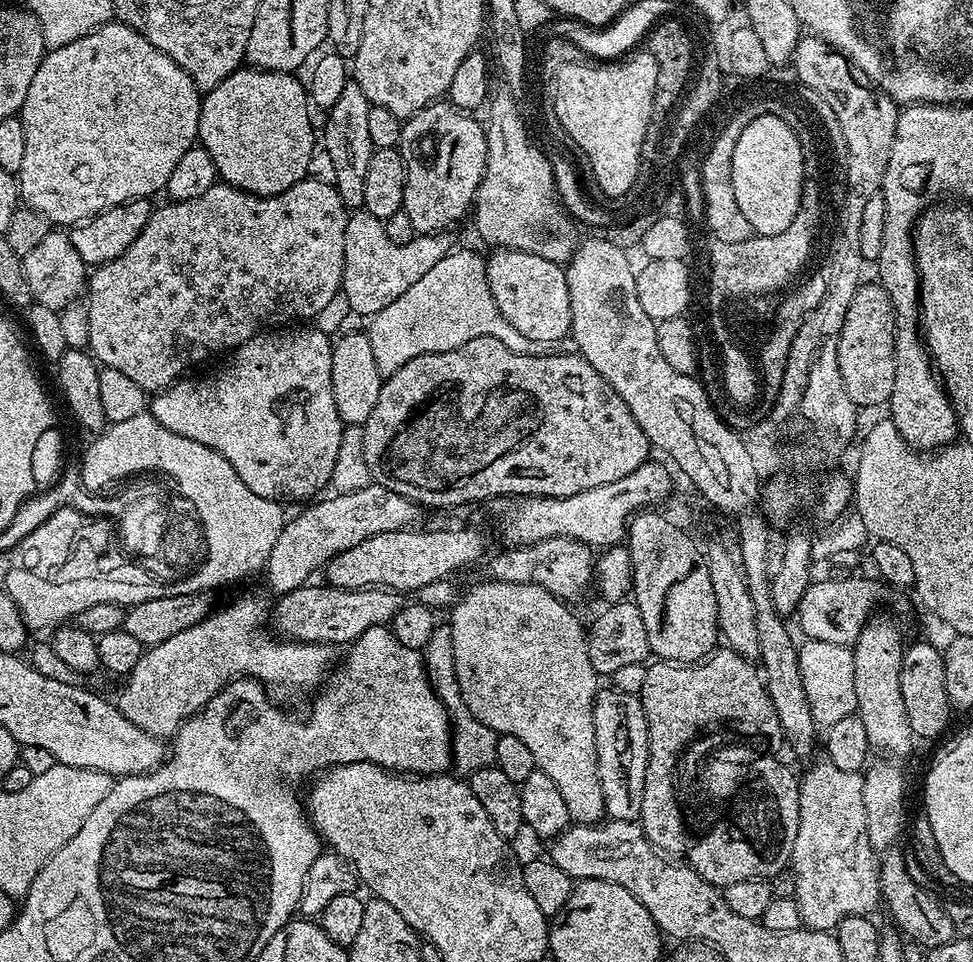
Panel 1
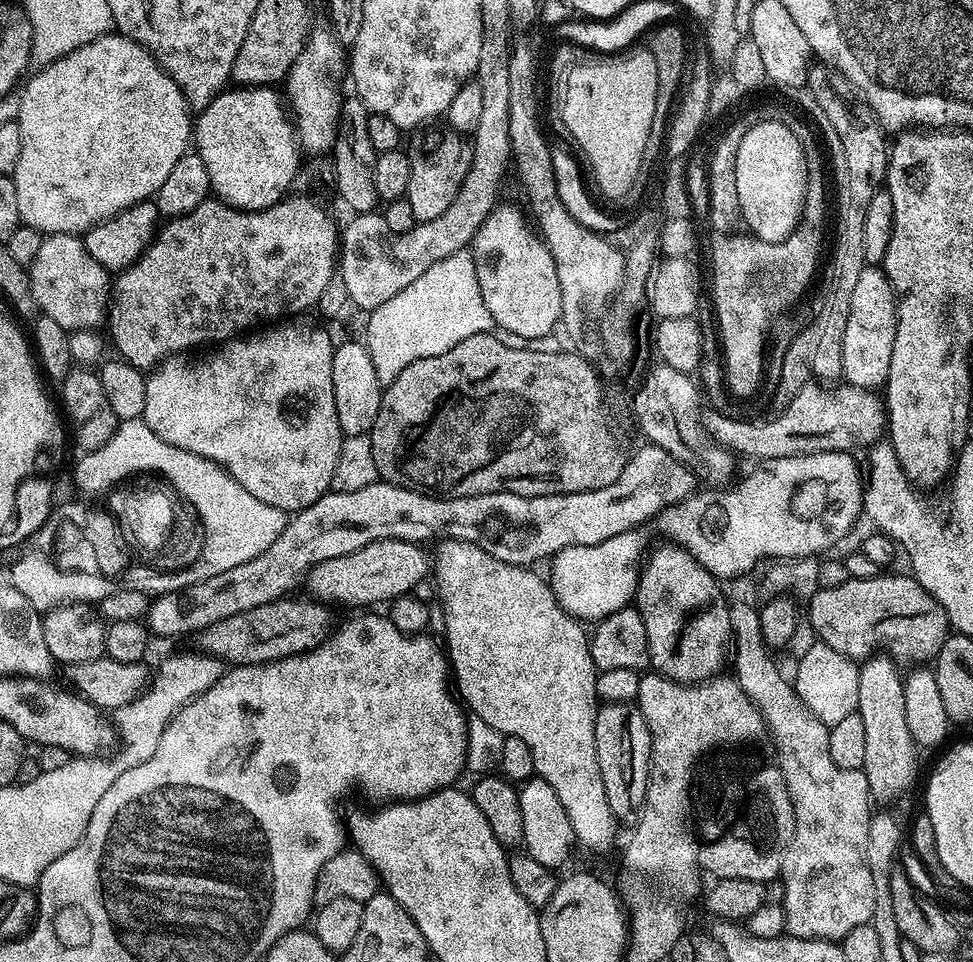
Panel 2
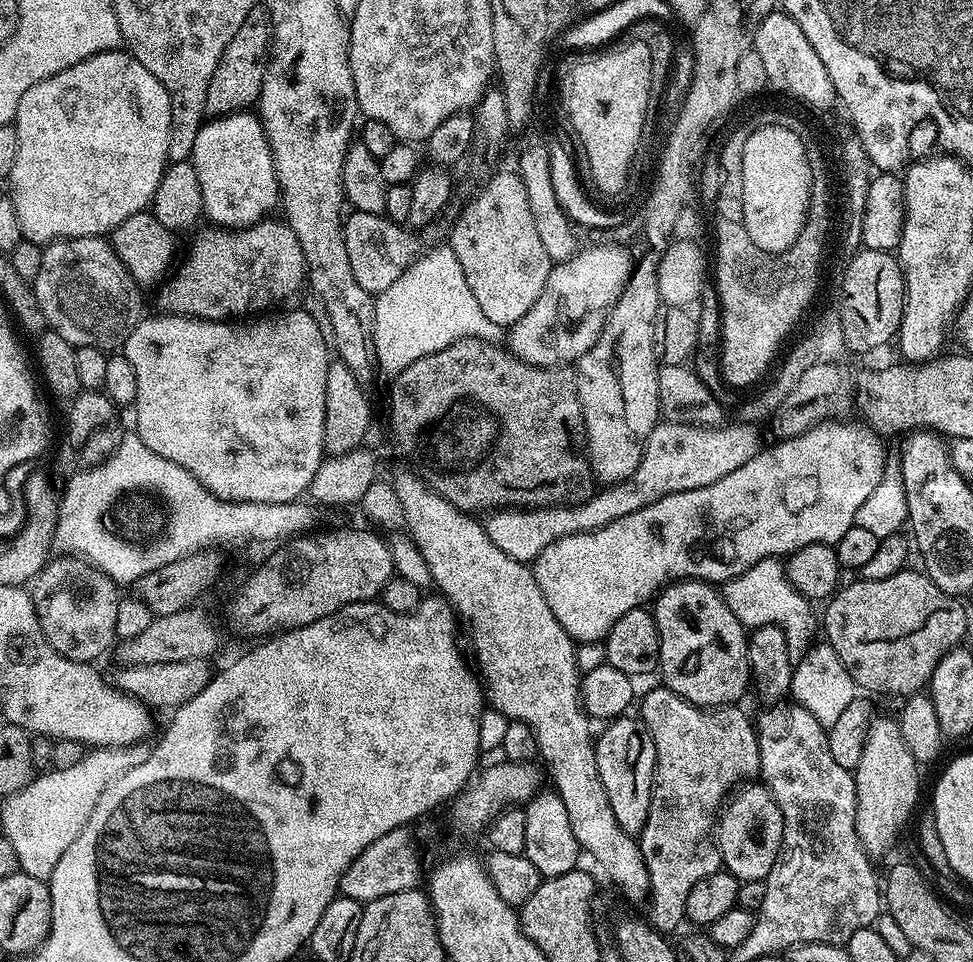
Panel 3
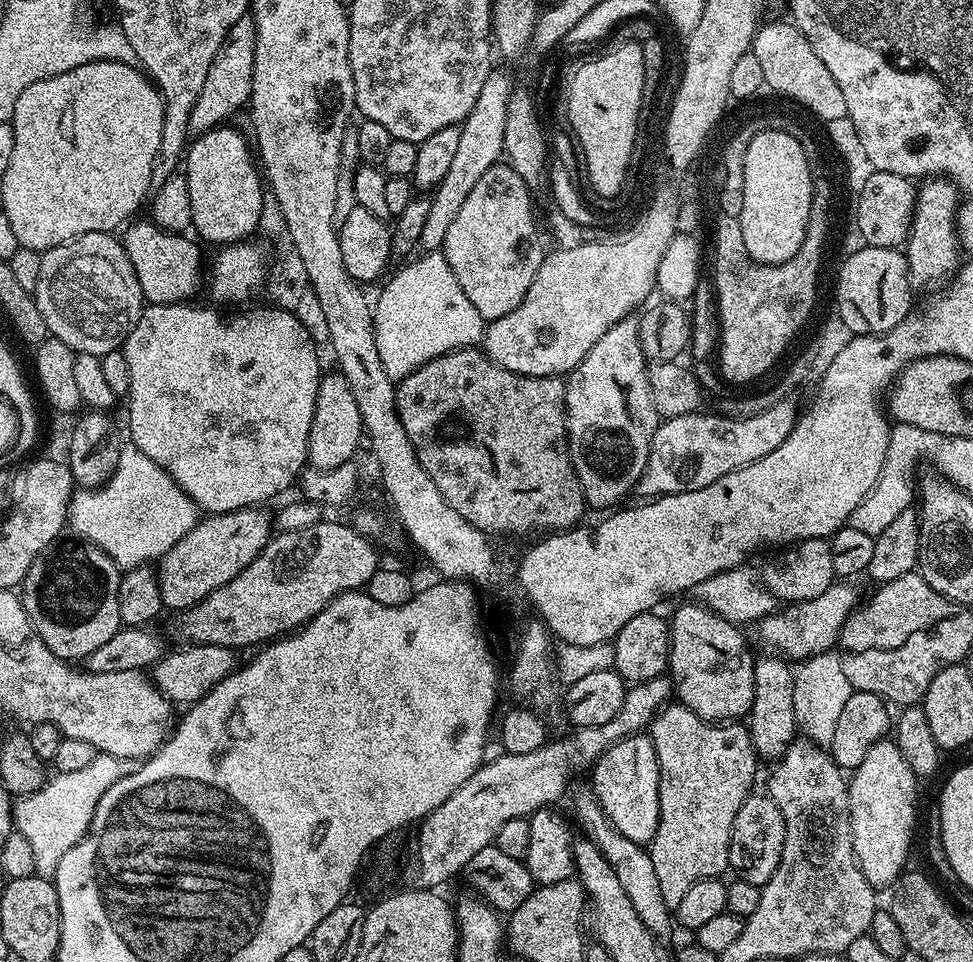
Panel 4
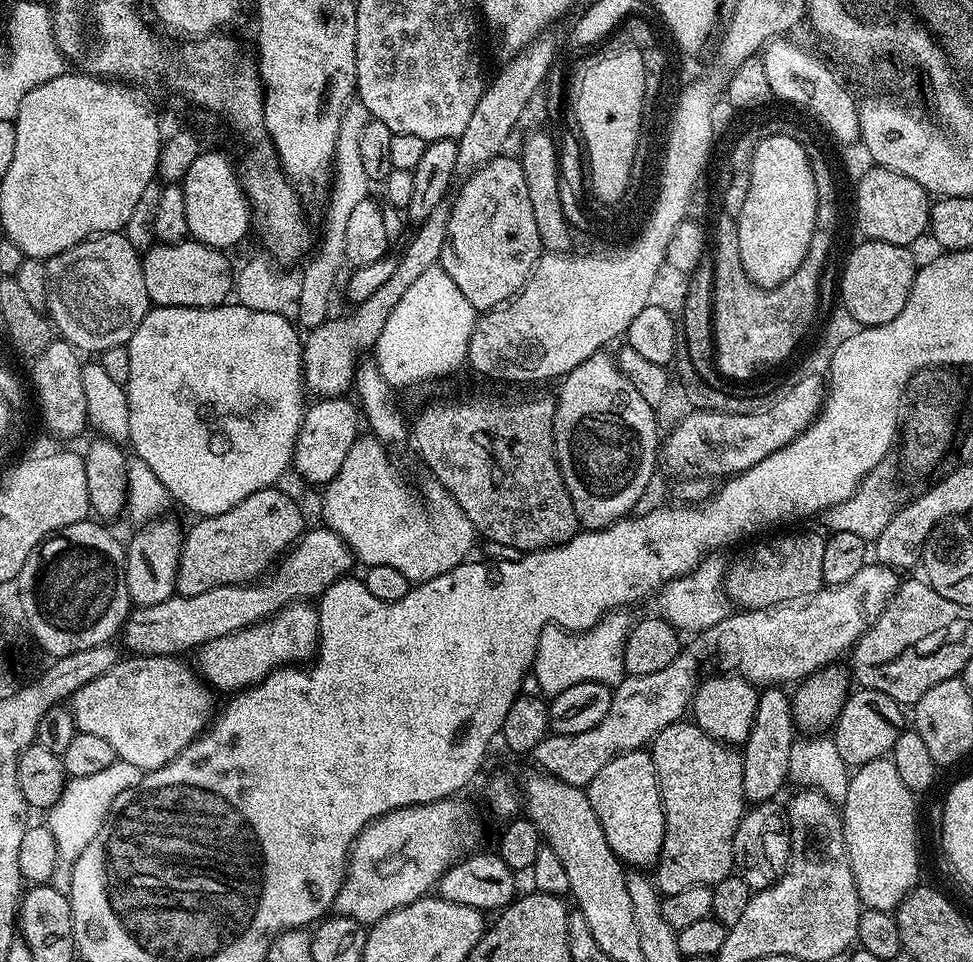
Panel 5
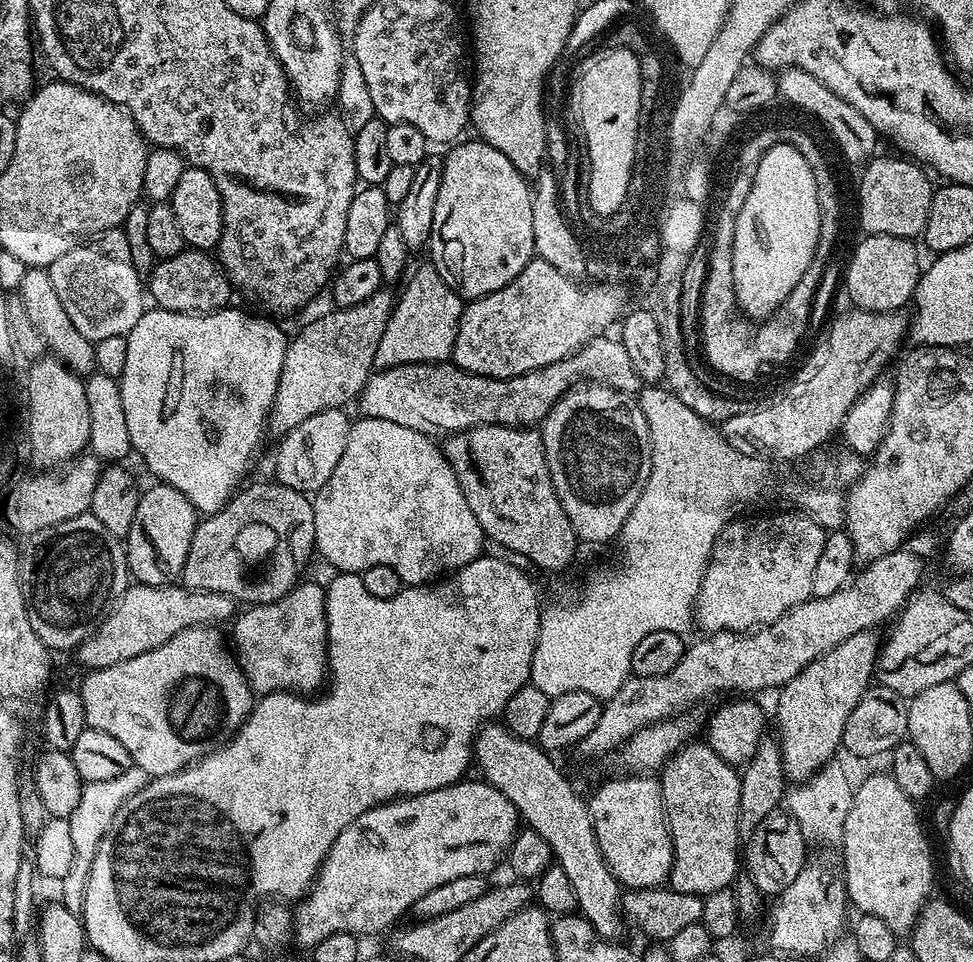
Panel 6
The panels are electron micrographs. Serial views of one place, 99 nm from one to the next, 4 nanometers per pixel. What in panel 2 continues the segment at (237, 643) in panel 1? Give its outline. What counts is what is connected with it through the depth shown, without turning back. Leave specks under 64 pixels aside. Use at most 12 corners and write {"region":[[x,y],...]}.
{"region":[[207,654],[162,661],[147,691],[110,720],[154,754],[166,726],[225,665]]}

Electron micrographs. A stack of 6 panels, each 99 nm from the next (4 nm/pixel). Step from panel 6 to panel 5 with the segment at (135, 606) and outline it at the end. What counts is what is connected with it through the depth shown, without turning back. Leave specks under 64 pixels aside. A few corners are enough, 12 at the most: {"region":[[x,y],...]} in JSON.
{"region":[[309,527],[270,574],[137,607],[136,656],[176,656],[319,597],[354,557]]}

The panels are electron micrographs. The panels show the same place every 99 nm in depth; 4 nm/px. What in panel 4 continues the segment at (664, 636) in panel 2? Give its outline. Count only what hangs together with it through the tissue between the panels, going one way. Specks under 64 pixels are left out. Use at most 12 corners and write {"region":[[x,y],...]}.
{"region":[[700,602],[670,616],[674,696],[703,720],[751,713],[743,631]]}

